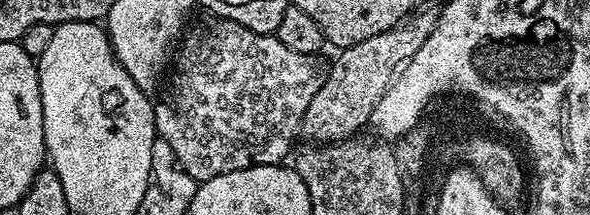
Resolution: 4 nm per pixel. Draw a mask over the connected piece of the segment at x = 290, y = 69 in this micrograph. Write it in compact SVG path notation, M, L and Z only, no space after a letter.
M205 16L202 22L195 22L184 31L167 77L155 94L153 119L157 137L171 144L178 164L199 184L227 172L284 163L293 137L296 139L301 129L301 117L327 80L330 59L321 54L291 52L274 35L251 32L251 28L243 28L243 24L235 24L230 18Z

